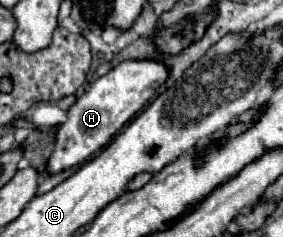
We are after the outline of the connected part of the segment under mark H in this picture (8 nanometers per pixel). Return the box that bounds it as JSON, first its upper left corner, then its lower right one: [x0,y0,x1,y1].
[46,61,168,175]

